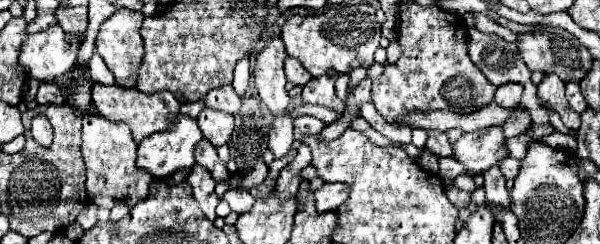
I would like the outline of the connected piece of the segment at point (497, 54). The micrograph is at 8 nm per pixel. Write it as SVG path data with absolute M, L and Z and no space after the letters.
M476 28L468 30L468 54L472 58L472 62L484 72L486 78L490 78L490 82L494 86L502 86L502 84L508 84L508 82L518 82L524 86L524 108L528 108L528 112L532 114L532 122L534 124L542 124L546 126L550 120L548 120L548 112L542 110L538 106L538 98L536 98L536 86L532 84L530 80L530 70L528 66L522 62L522 58L518 58L518 46L512 44L512 42L506 42L502 40L500 36L496 34L484 34Z

